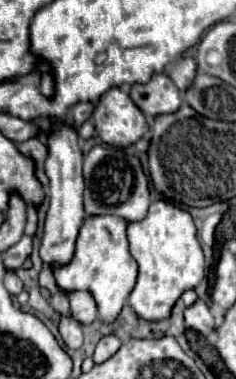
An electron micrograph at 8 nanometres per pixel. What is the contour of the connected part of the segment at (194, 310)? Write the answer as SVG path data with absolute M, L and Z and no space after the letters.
M201 299L195 305L185 309L185 323L189 329L193 329L205 337L215 333L215 319L213 319L207 303Z

